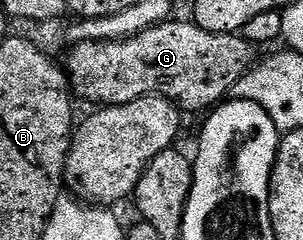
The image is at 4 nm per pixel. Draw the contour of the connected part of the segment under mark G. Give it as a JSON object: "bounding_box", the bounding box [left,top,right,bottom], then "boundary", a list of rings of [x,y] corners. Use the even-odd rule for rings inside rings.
{"bounding_box":[66,18,253,113],"boundary":[[[169,18],[162,24],[155,24],[146,30],[142,30],[137,36],[129,36],[118,40],[82,40],[71,45],[72,49],[68,52],[68,64],[66,63],[66,75],[70,81],[70,88],[77,97],[81,96],[84,100],[89,100],[92,106],[111,106],[113,104],[129,104],[143,96],[164,96],[167,100],[171,100],[173,104],[181,109],[189,108],[192,112],[203,113],[205,110],[211,110],[221,103],[231,93],[232,87],[238,82],[238,78],[242,78],[253,67],[252,60],[253,45],[244,39],[243,35],[233,34],[231,32],[211,32],[210,30],[202,30],[194,22],[183,24],[177,18]]]}

